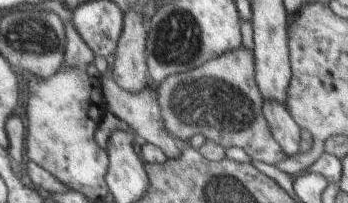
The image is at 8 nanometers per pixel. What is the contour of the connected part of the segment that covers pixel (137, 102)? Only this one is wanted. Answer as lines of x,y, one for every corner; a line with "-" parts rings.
105,73
99,77
98,82
102,84
102,93
104,94
107,110
110,113
125,121
129,129
145,139
146,142
155,144
155,147
161,149
168,159
179,157
180,150
177,149
171,135
167,133
161,119
159,101
157,101
157,87
151,88
147,83
145,89
131,93
131,91
123,89
113,77
109,79

